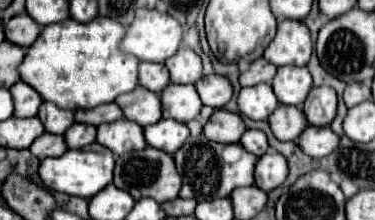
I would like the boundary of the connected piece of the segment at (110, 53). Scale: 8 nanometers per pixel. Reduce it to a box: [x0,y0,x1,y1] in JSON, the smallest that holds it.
[19,17,139,109]

